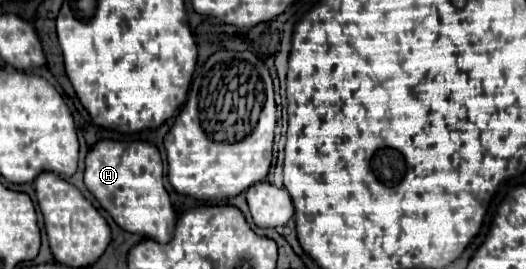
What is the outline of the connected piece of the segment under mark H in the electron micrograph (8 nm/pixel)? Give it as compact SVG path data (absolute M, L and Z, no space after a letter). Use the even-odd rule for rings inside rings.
M100 140L86 156L84 184L122 230L142 234L160 244L166 244L174 234L176 214L164 188L162 174L164 166L156 146L140 140L130 144Z

